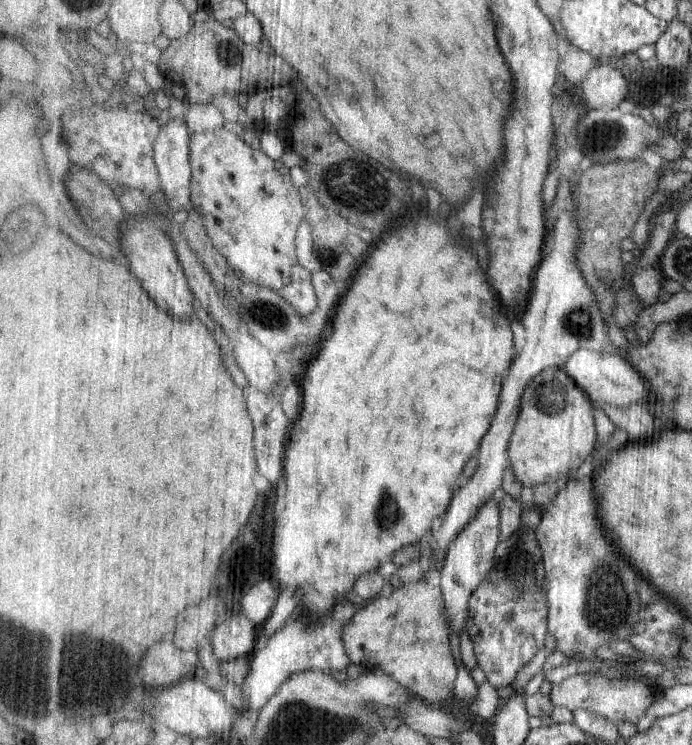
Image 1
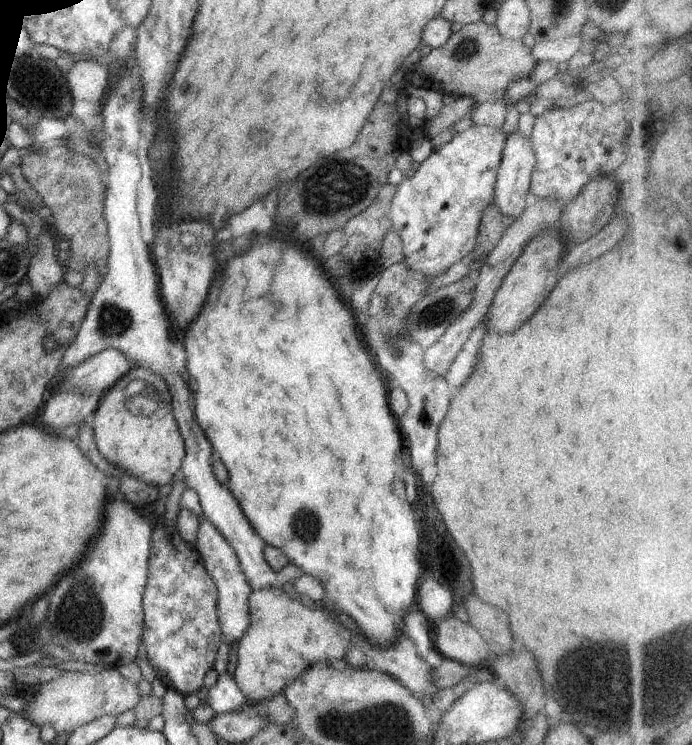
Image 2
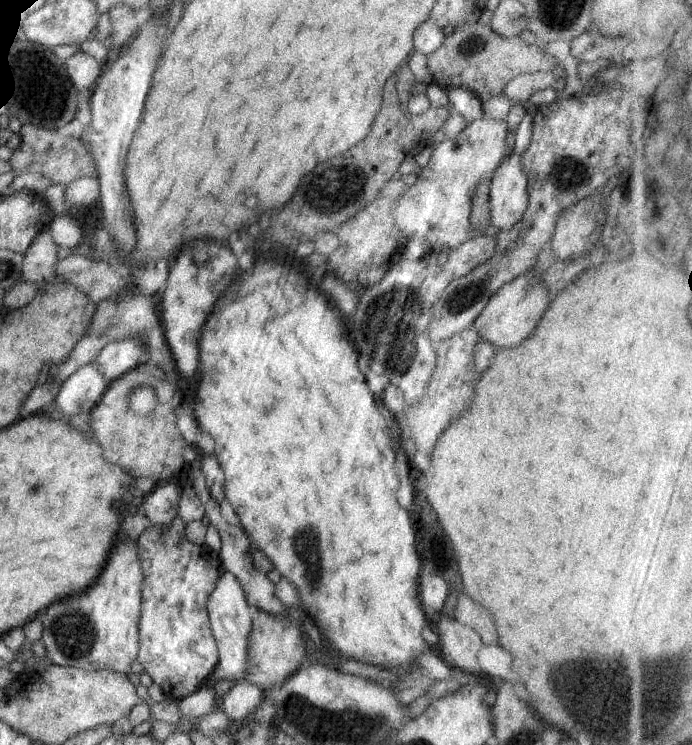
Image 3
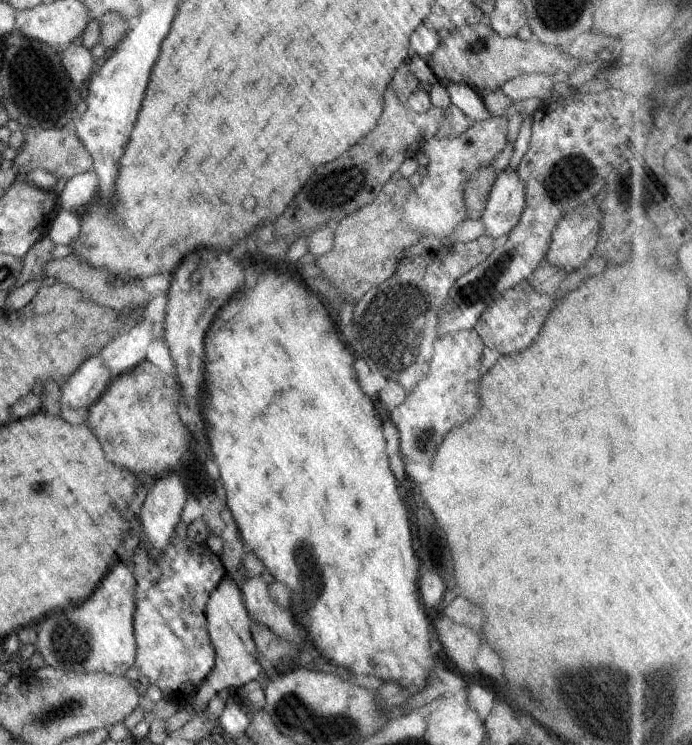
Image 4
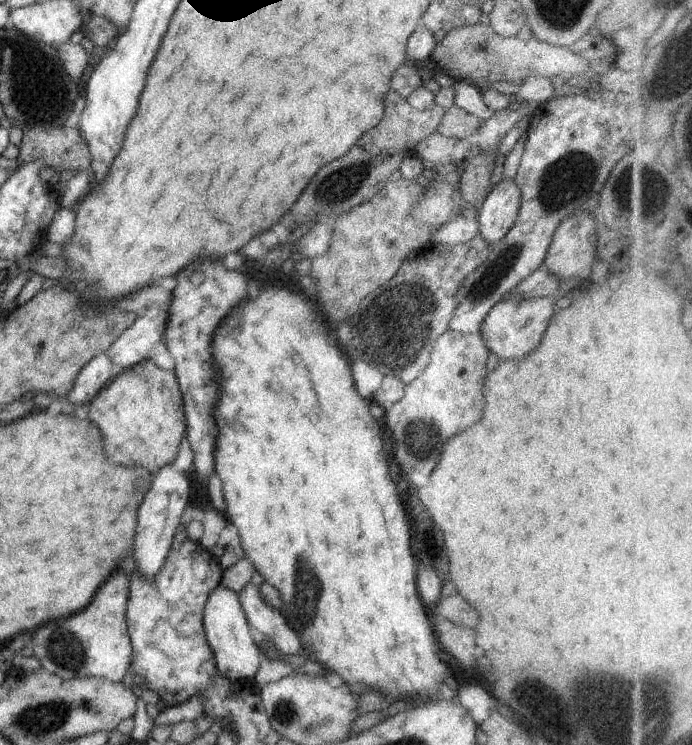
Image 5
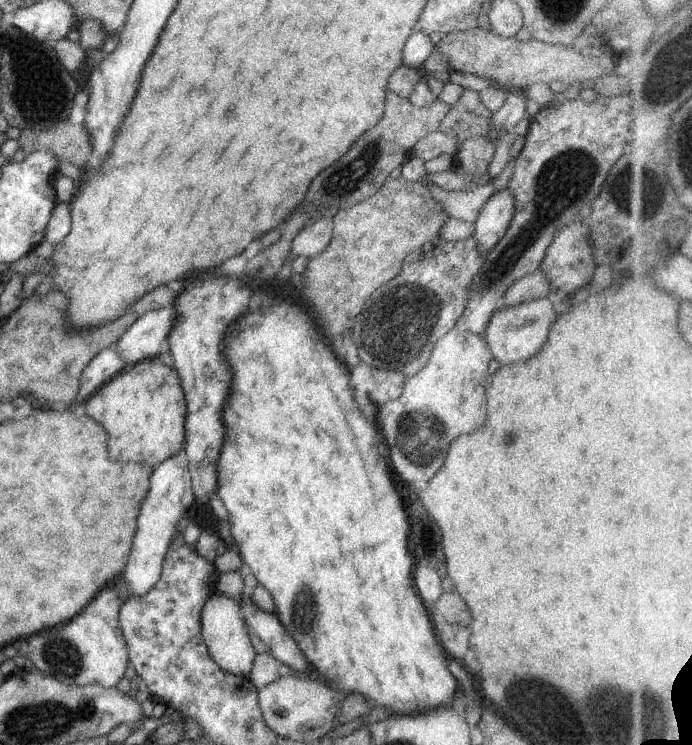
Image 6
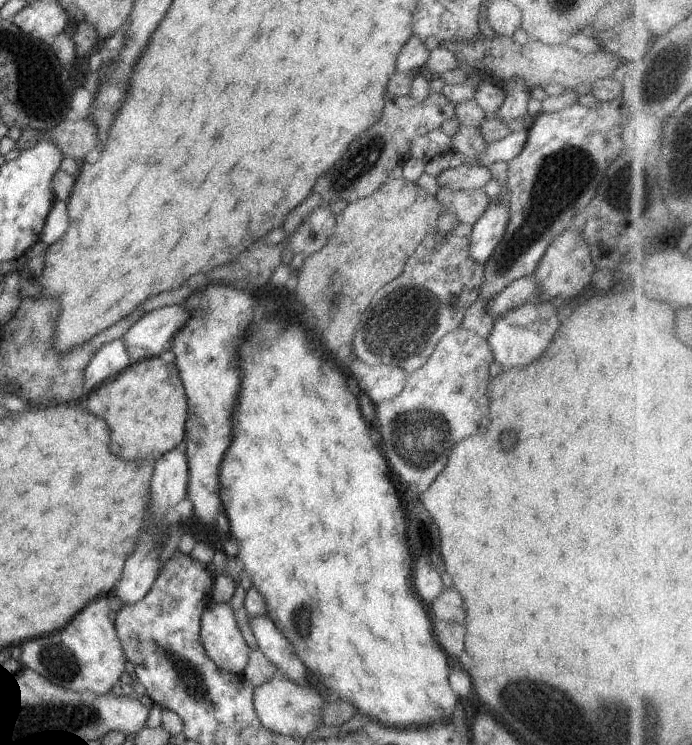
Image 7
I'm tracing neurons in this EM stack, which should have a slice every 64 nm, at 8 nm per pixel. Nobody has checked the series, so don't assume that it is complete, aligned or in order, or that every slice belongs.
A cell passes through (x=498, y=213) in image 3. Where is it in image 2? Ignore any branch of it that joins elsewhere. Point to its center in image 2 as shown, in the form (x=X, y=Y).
(x=512, y=194)

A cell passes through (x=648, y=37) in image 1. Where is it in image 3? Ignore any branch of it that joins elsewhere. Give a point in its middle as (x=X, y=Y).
(x=72, y=20)

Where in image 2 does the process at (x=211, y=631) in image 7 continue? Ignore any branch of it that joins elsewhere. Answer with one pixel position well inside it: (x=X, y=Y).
(x=221, y=563)

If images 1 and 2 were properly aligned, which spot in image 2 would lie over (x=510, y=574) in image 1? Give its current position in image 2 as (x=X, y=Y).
(x=181, y=574)

